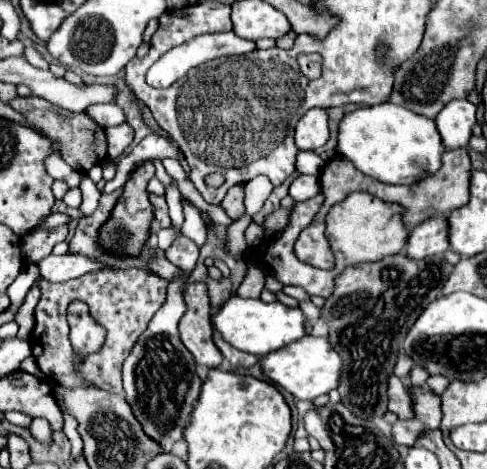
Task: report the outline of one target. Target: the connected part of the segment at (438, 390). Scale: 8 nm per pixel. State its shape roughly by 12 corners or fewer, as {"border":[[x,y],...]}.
{"border":[[430,376],[428,388],[436,396],[446,392],[450,380],[446,376]]}

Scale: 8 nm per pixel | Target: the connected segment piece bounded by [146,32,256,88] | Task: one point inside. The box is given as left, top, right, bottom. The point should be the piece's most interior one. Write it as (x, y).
(178, 61)

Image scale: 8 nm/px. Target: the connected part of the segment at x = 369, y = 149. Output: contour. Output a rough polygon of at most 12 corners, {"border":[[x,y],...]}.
{"border":[[392,102],[340,120],[336,152],[412,184],[440,168],[434,120]]}

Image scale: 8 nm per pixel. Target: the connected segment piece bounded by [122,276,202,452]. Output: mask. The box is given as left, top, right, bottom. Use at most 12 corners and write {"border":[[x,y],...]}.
{"border":[[186,276],[168,284],[122,366],[124,392],[164,452],[202,386],[178,336]]}

